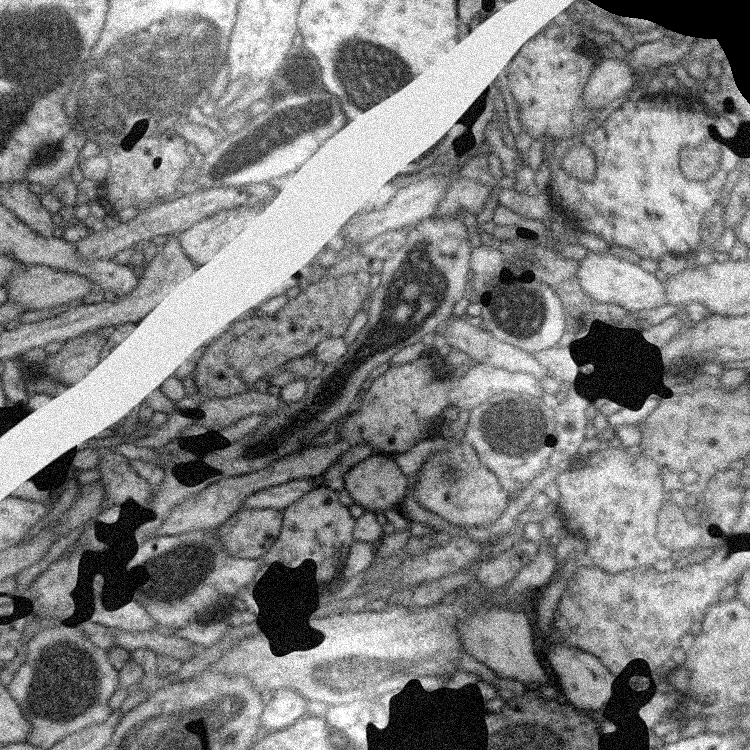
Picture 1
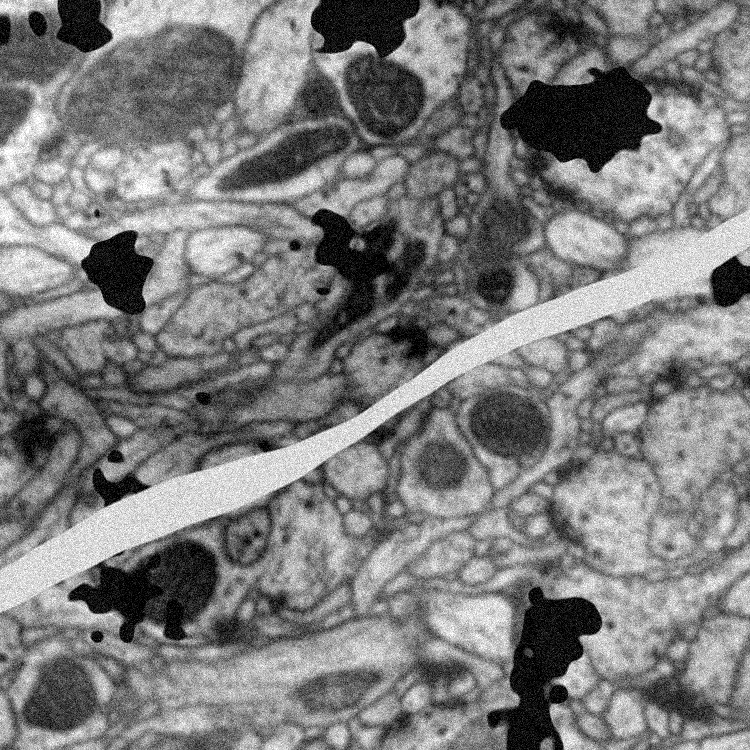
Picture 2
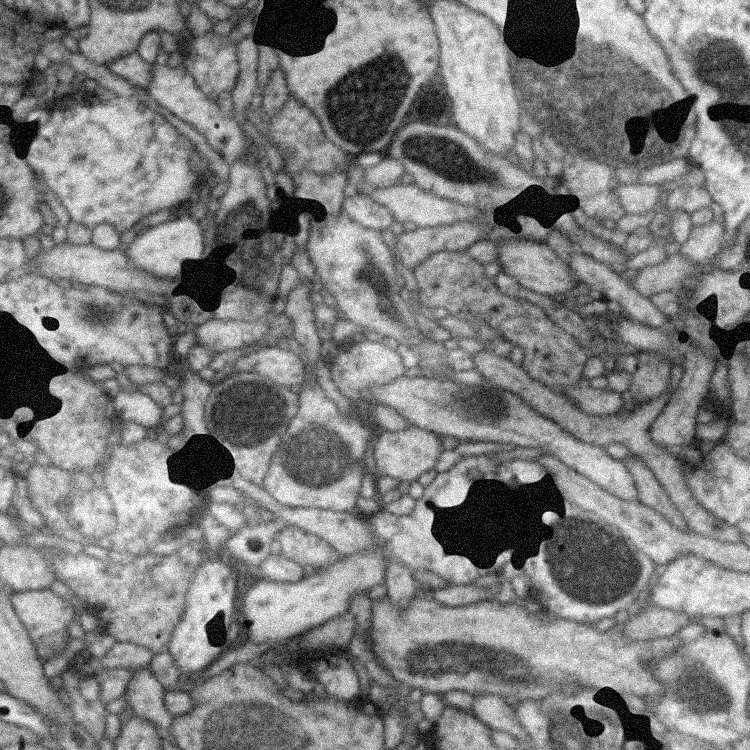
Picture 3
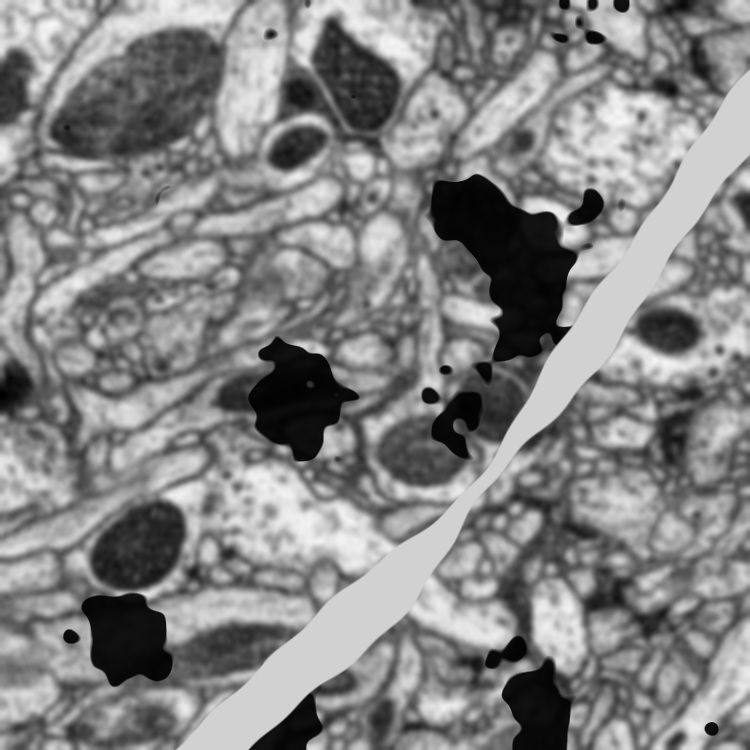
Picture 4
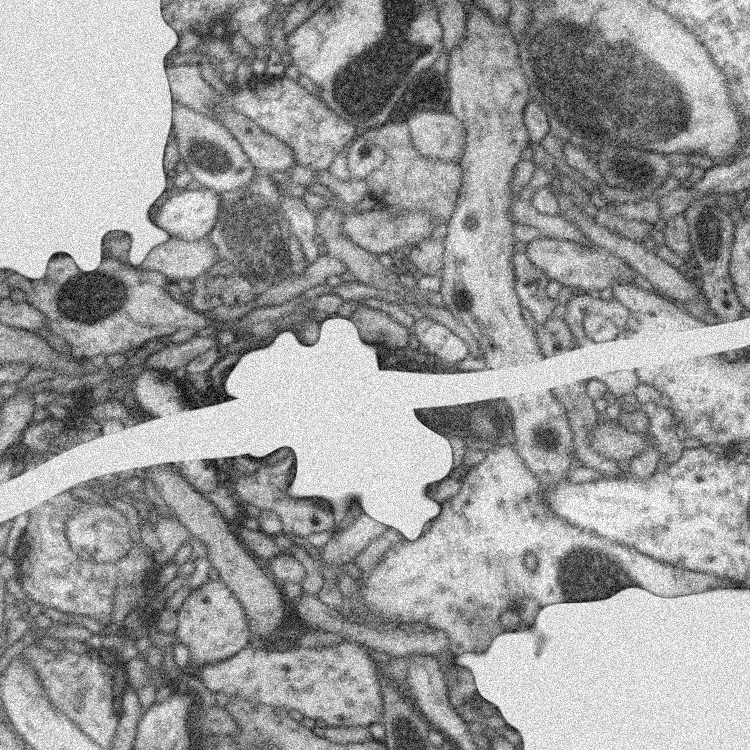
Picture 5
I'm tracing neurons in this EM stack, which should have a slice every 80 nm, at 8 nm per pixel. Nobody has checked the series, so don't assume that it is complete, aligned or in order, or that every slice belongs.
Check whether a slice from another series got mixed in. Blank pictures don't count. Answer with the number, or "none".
none

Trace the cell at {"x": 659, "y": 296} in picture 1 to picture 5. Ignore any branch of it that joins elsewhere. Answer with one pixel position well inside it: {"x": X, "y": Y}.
{"x": 189, "y": 215}

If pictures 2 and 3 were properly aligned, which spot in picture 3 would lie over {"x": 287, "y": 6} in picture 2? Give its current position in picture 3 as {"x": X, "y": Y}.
{"x": 460, "y": 10}

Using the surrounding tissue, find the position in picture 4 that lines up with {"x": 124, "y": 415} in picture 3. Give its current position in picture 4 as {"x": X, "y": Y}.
{"x": 652, "y": 438}

